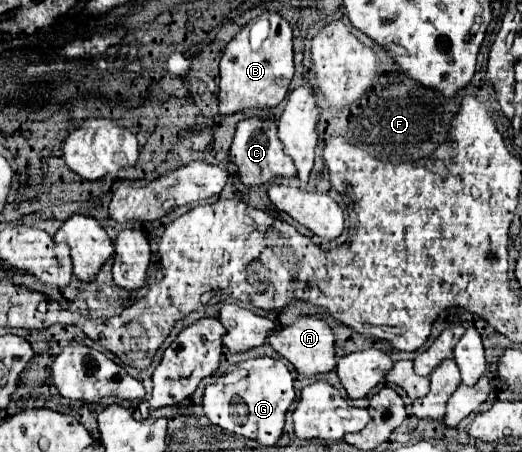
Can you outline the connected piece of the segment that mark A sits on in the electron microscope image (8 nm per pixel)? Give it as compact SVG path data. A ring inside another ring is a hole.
M318 314L298 316L290 326L286 326L282 330L274 330L270 334L268 342L280 356L284 356L304 376L316 376L322 372L330 372L336 366L334 332L328 326L326 316L318 316Z

